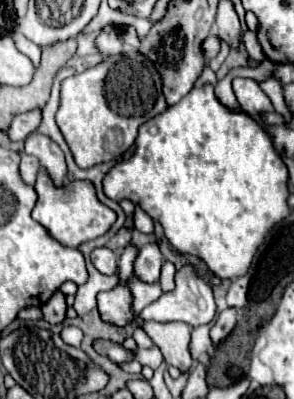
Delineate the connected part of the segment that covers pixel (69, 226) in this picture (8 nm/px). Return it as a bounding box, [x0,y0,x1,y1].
[33,168,117,248]

